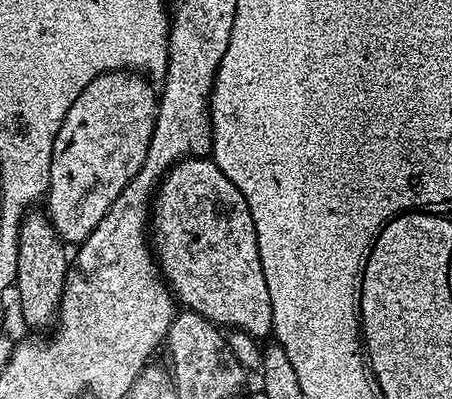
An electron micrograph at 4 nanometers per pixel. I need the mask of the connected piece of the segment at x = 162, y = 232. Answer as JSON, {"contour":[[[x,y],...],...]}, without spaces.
{"contour":[[[211,157],[185,158],[160,179],[150,207],[150,242],[158,269],[181,307],[193,310],[221,328],[231,328],[257,340],[272,334],[270,288],[266,288],[266,276],[262,276],[254,216],[250,216],[246,196],[230,184]]]}

